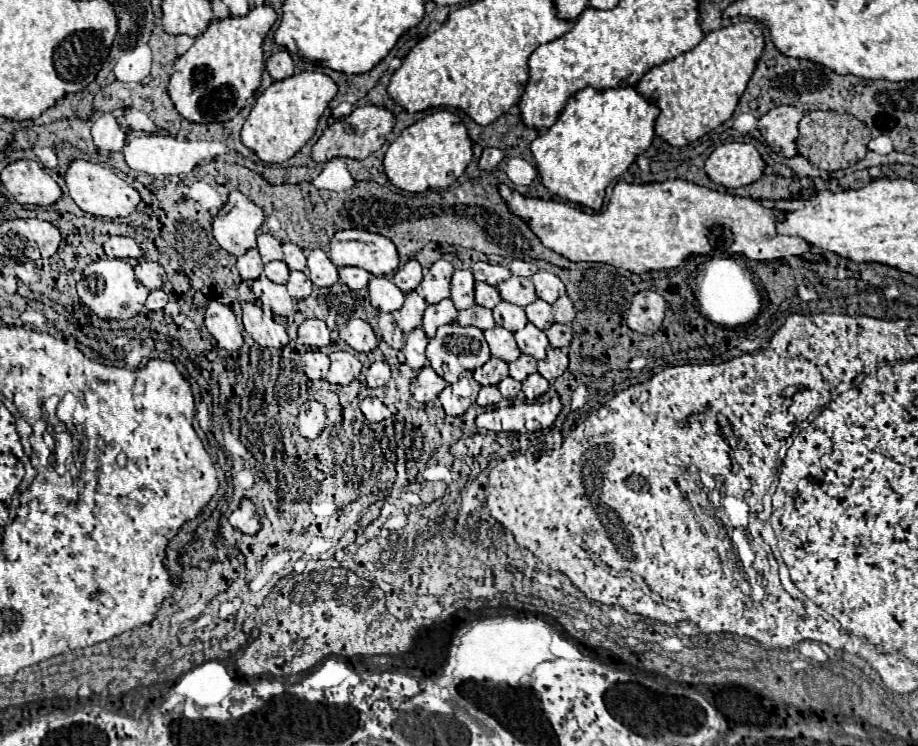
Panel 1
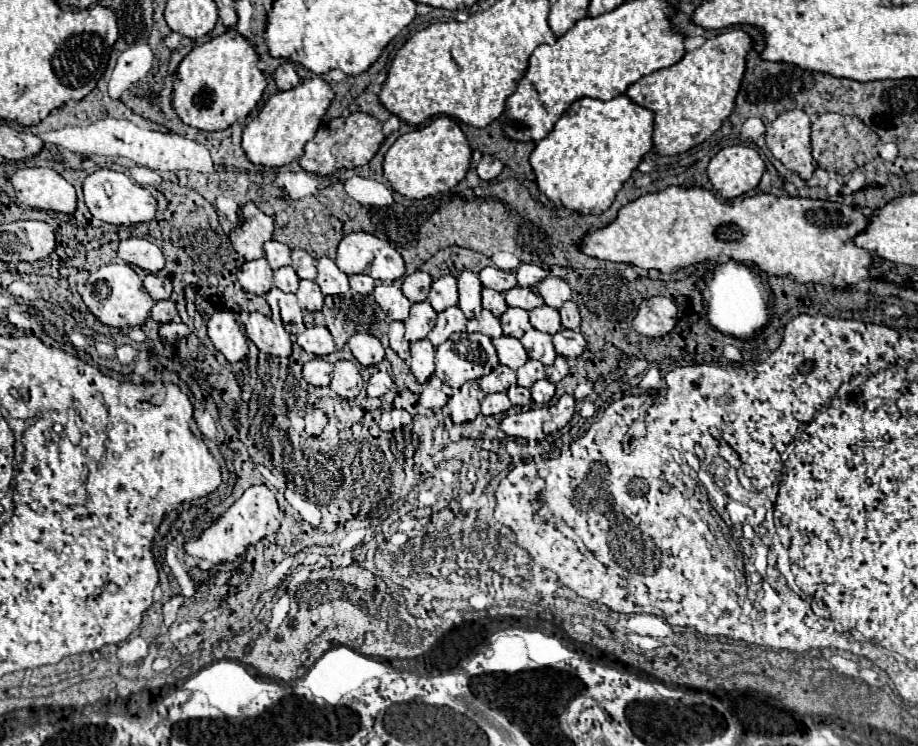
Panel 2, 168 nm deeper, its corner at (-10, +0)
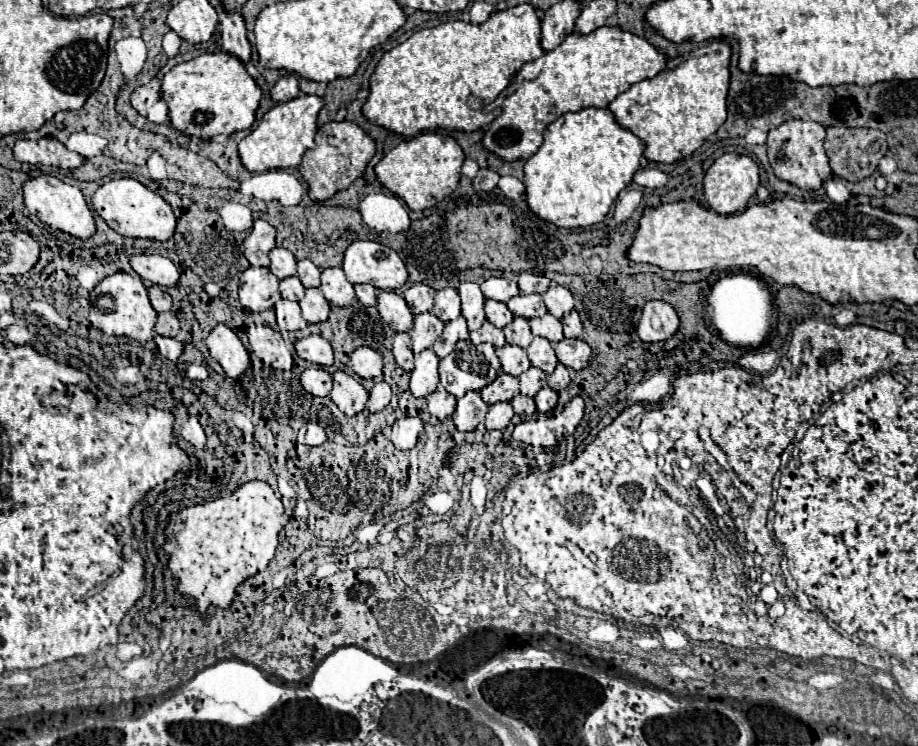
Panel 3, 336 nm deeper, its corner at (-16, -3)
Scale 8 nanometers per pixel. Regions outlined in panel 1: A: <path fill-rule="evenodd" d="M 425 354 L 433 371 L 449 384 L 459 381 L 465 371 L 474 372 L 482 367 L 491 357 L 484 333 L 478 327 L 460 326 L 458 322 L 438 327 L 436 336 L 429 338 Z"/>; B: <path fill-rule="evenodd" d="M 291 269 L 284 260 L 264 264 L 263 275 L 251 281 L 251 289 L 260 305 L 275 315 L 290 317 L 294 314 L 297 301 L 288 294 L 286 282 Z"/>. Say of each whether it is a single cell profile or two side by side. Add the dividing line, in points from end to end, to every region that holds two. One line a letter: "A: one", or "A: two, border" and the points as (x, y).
A: one
B: two, border (263, 274), (273, 282), (285, 284)

